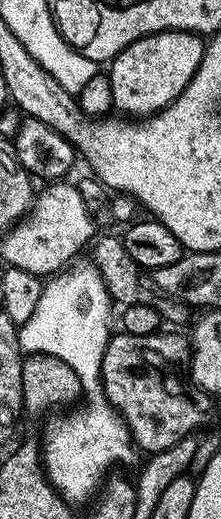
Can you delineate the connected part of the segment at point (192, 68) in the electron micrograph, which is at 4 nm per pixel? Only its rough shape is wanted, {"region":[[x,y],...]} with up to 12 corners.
{"region":[[156,32],[106,72],[113,109],[147,118],[173,104],[204,57],[194,32]]}

